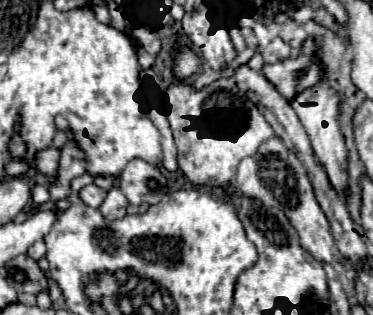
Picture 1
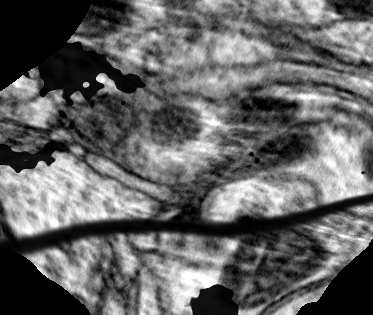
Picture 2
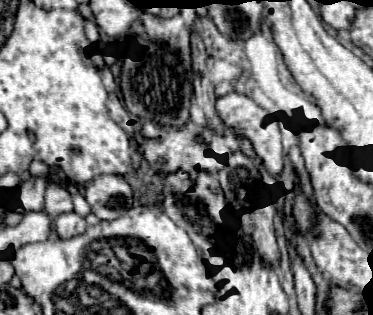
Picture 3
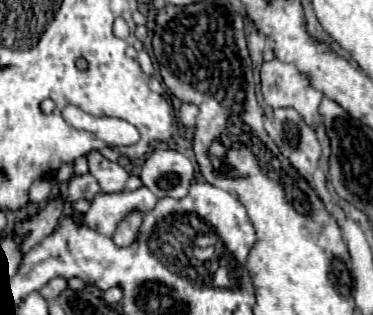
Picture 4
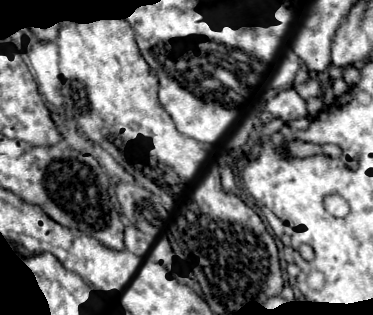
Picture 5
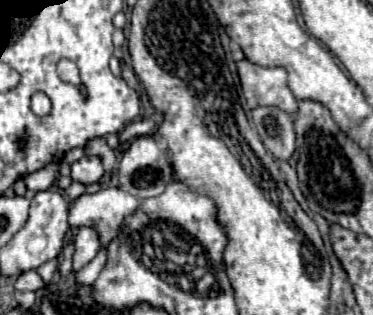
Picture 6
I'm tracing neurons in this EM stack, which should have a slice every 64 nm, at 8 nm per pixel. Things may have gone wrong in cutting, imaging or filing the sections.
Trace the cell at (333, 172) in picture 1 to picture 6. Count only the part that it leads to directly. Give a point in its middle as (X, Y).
(264, 87)

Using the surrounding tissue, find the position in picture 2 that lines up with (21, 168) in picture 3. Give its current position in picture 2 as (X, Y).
(102, 246)

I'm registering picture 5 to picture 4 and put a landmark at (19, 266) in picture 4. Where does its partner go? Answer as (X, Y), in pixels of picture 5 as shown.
(353, 6)

